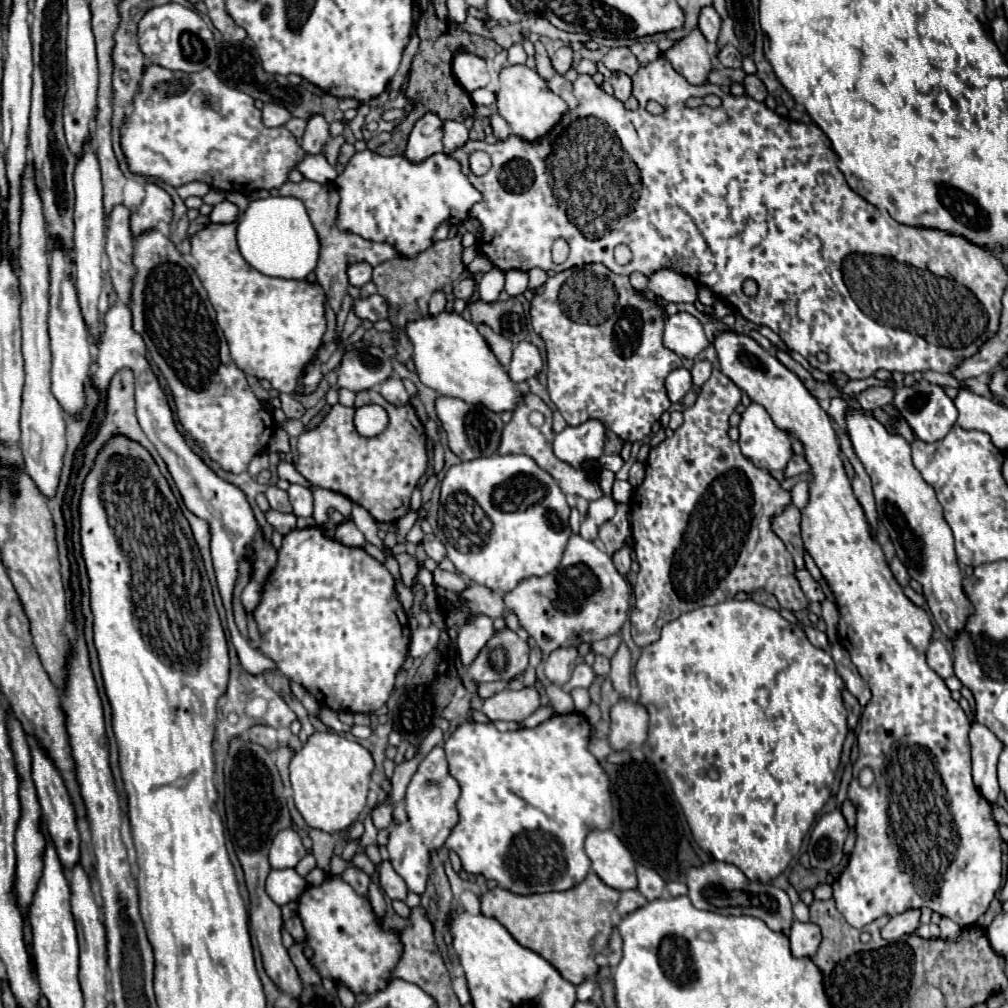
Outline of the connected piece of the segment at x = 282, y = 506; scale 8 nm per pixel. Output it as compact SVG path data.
M271 485L271 487L267 487L267 493L265 493L265 495L267 495L269 503L271 503L271 509L283 511L283 513L291 513L291 503L289 503L287 491Z

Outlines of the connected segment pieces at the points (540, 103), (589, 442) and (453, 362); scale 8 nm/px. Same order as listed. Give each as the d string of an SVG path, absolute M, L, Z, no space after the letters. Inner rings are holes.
M509 65L499 73L497 107L501 117L509 123L513 135L531 143L539 137L545 137L567 113L567 103L559 95L549 91L547 81L525 65Z
M587 419L577 427L567 427L555 435L553 451L555 455L573 465L581 467L587 459L599 459L603 455L605 425L599 419Z
M441 311L437 317L423 317L407 325L409 339L415 345L413 357L417 375L423 385L435 389L443 397L455 397L471 405L483 405L495 413L515 411L523 403L525 393L519 383L511 381L507 369L497 361L477 327L463 315Z

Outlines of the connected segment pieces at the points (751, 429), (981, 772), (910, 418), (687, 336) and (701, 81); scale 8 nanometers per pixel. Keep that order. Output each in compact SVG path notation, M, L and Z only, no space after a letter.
M751 403L741 415L739 433L743 455L749 457L759 469L781 471L793 457L791 433L779 429L759 403Z
M981 723L971 725L971 761L973 783L979 793L989 801L997 801L1001 789L997 783L997 759L1003 751L1003 743Z
M917 375L917 385L913 387L897 387L895 389L895 407L901 411L901 415L907 419L907 423L913 427L915 435L925 443L935 443L943 439L957 419L957 409L953 407L953 401L945 395L943 387L933 385Z
M677 313L665 319L663 343L679 357L695 359L709 345L709 339L705 337L703 325L695 315Z
M697 29L689 39L681 39L673 49L665 53L673 69L683 75L691 85L705 85L707 75L711 71L711 57L707 53L707 41L703 33Z

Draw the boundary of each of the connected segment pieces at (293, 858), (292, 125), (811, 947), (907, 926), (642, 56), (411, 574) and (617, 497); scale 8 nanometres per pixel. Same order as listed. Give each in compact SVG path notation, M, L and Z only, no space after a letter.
M293 829L279 831L269 851L269 863L273 869L293 869L307 855L301 837Z
M293 117L293 119L289 119L289 123L285 125L297 139L301 139L303 137L303 133L305 133L305 127L307 127L307 121L305 119L297 119L297 117Z
M793 921L793 927L789 931L789 941L795 957L813 957L821 943L821 929L811 921L807 923Z
M909 909L891 917L891 921L881 929L881 937L893 941L899 939L901 935L913 933L919 927L919 917L921 917L921 909Z
M639 39L639 41L635 41L635 43L631 45L631 51L633 51L633 55L637 57L637 61L639 61L641 67L645 67L647 63L657 61L659 57L663 57L663 53L659 51L657 43L647 41L647 39Z
M409 553L397 555L397 561L399 561L399 565L401 565L401 577L403 577L405 587L413 587L413 581L415 581L415 577L417 577L421 565L419 565L417 559L411 557Z
M615 479L615 485L611 489L611 497L615 503L629 503L631 499L631 493L633 493L633 487L629 481L619 481Z

